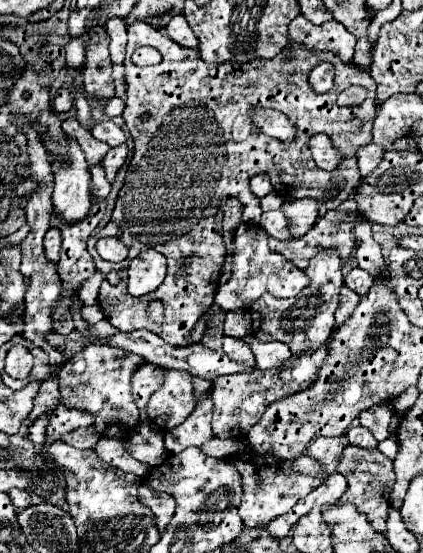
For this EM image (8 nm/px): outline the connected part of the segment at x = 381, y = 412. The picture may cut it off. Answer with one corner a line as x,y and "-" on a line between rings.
380,403
380,405
374,405
372,409
362,411
358,415
358,421
360,421
360,425
368,427
378,441
384,441
390,437
388,427
390,427
392,415
394,415
394,405
392,403

